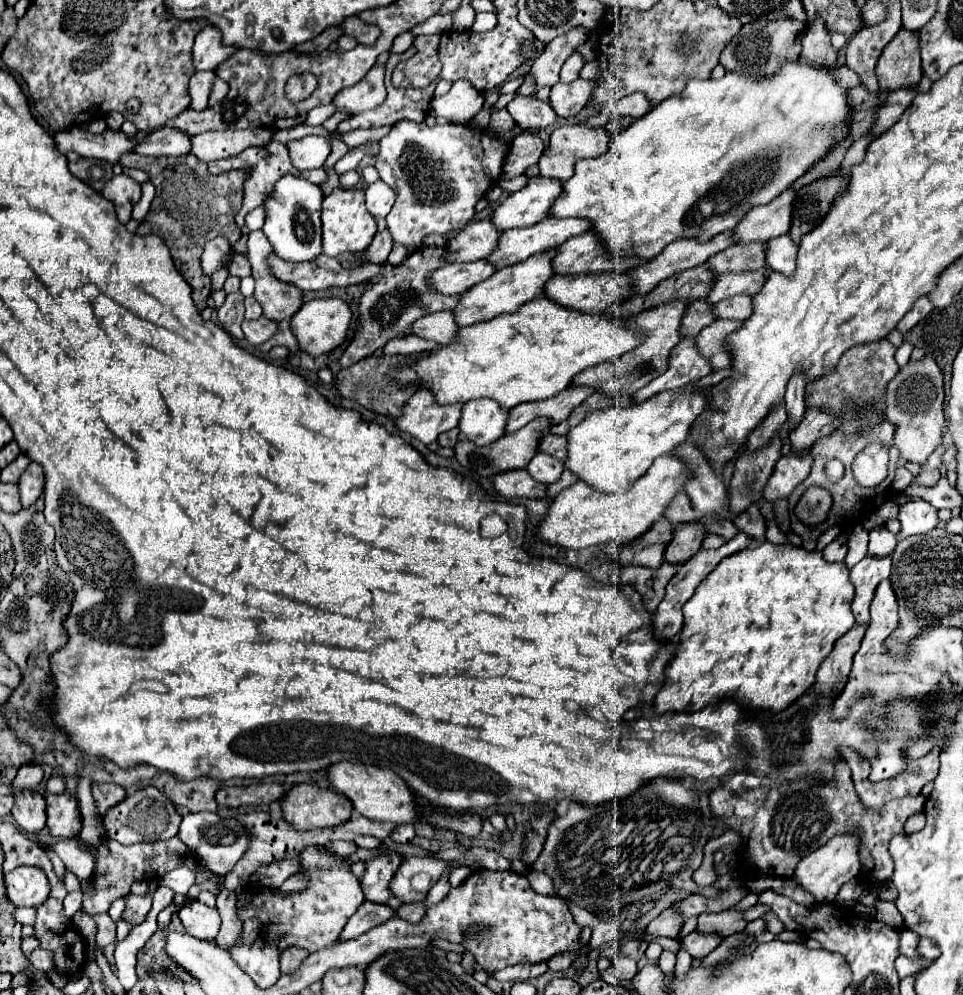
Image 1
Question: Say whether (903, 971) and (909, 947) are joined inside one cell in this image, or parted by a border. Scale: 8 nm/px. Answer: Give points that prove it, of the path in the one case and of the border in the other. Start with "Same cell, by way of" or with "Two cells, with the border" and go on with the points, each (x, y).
Two cells, with the border (901, 954), (905, 955), (906, 957), (909, 957), (910, 959), (924, 959)

